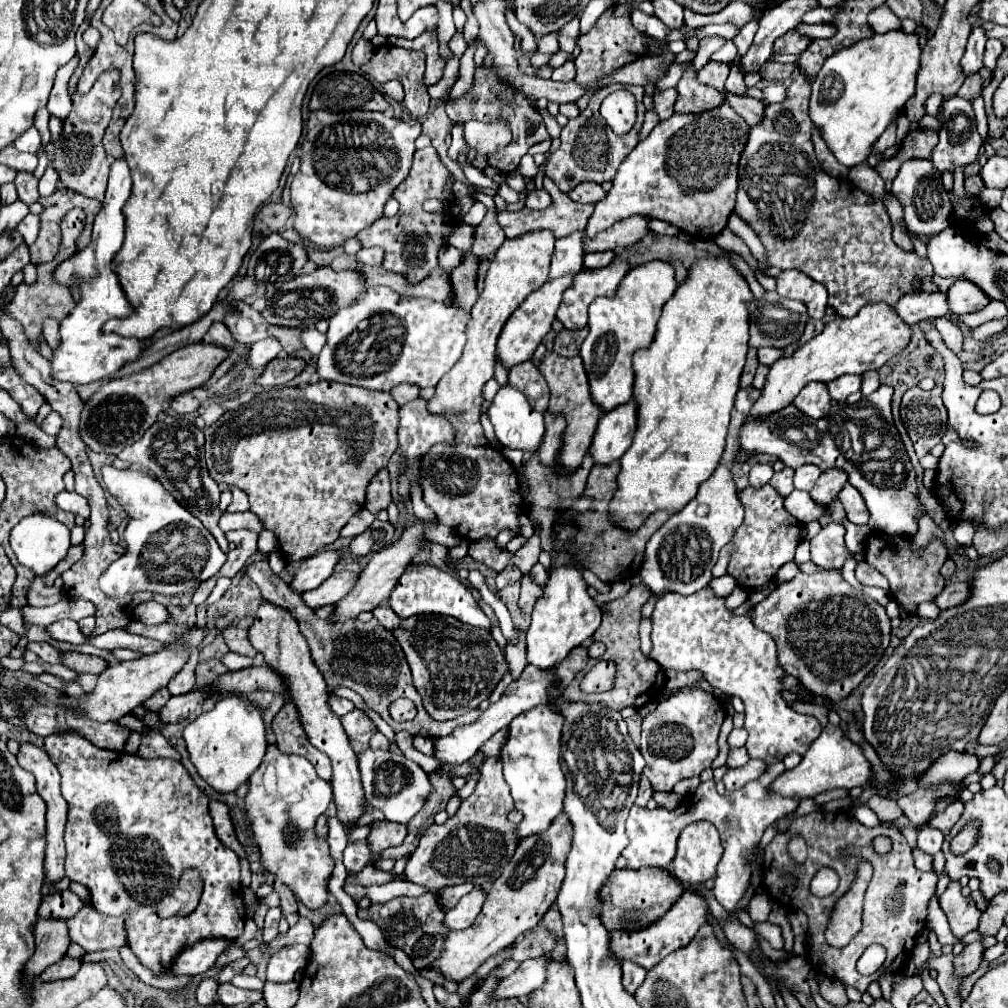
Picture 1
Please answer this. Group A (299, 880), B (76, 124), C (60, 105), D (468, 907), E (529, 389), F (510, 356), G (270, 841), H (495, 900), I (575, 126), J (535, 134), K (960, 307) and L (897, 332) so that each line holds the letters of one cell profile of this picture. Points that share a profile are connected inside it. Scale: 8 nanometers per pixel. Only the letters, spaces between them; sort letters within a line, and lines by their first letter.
A G
B
C
D
E
F
H
I
J
K
L

